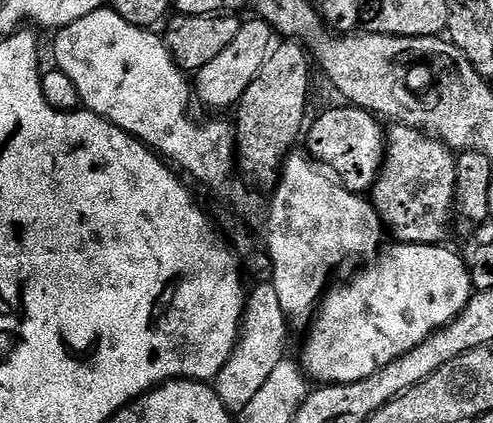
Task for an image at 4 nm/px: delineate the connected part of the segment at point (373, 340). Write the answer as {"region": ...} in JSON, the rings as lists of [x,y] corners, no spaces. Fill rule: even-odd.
{"region":[[[396,243],[394,247],[384,247],[378,255],[362,265],[364,268],[348,284],[339,284],[336,288],[334,285],[324,295],[310,321],[311,329],[303,344],[301,367],[312,381],[319,380],[315,382],[323,386],[361,382],[361,378],[377,374],[377,370],[389,366],[389,362],[425,342],[432,332],[456,320],[463,307],[470,302],[473,295],[471,275],[466,259],[460,253],[458,256],[450,252],[443,244]]]}

